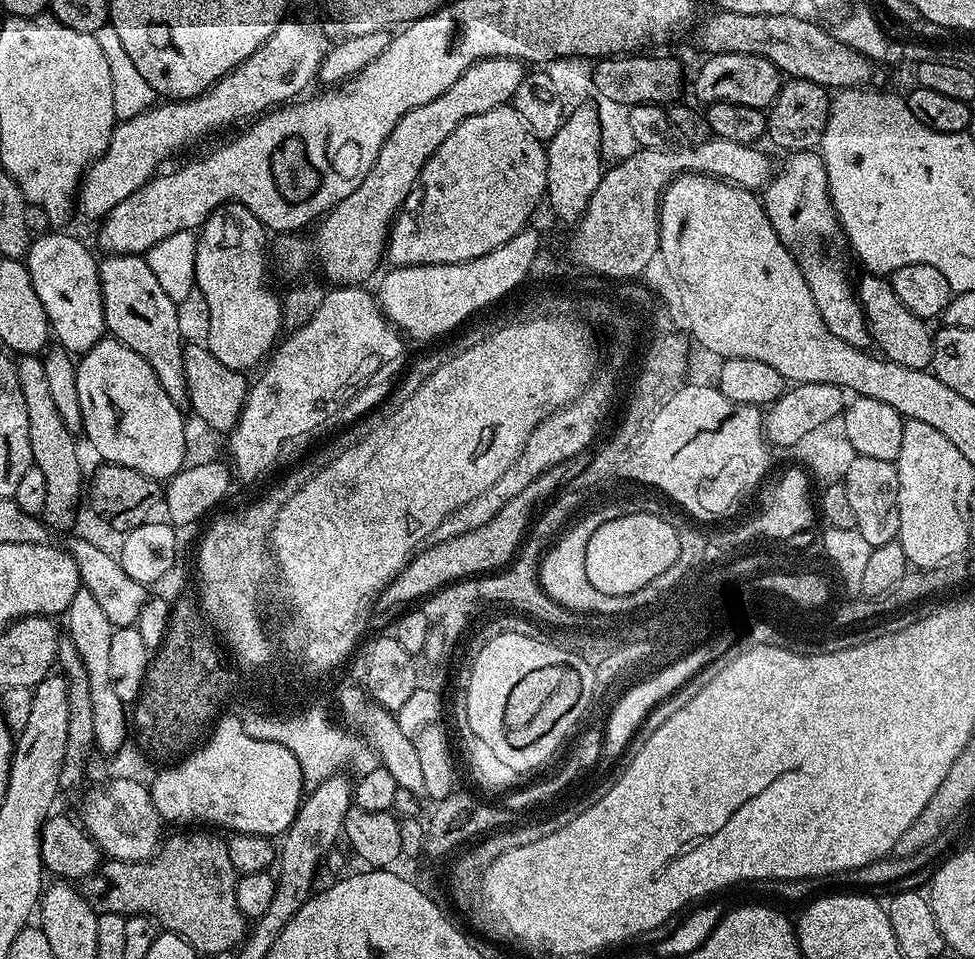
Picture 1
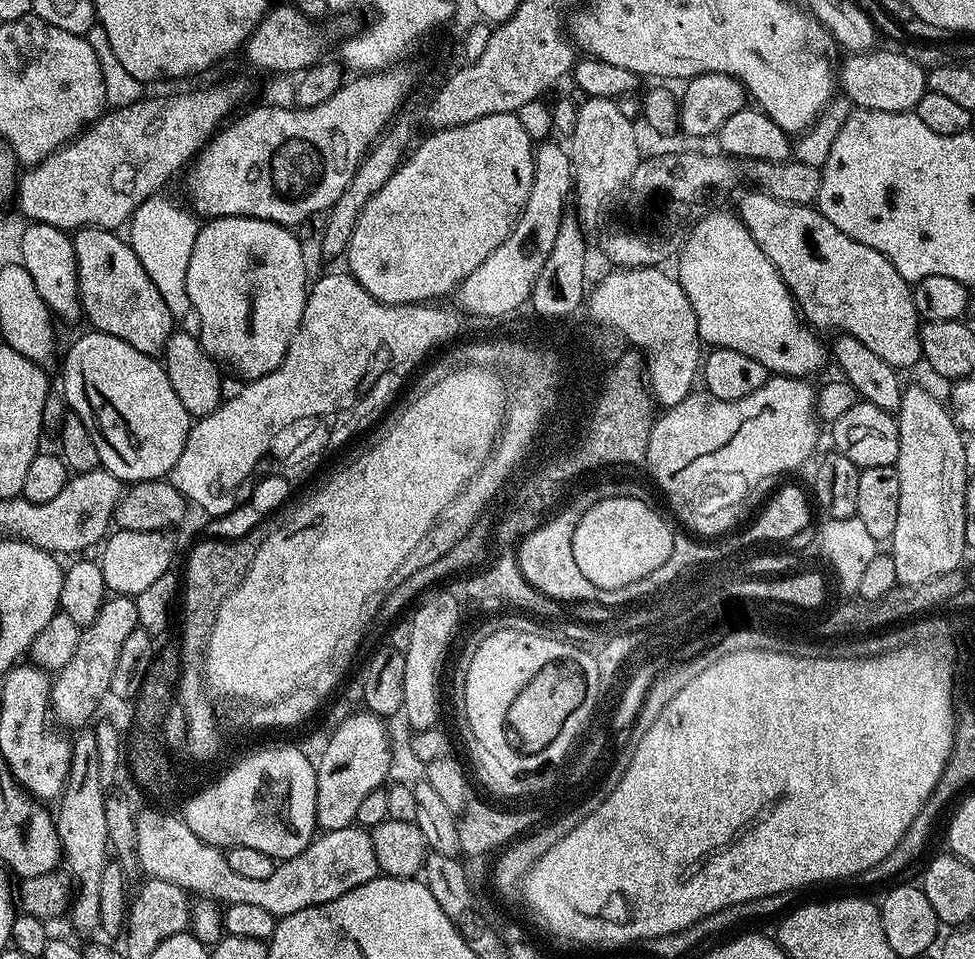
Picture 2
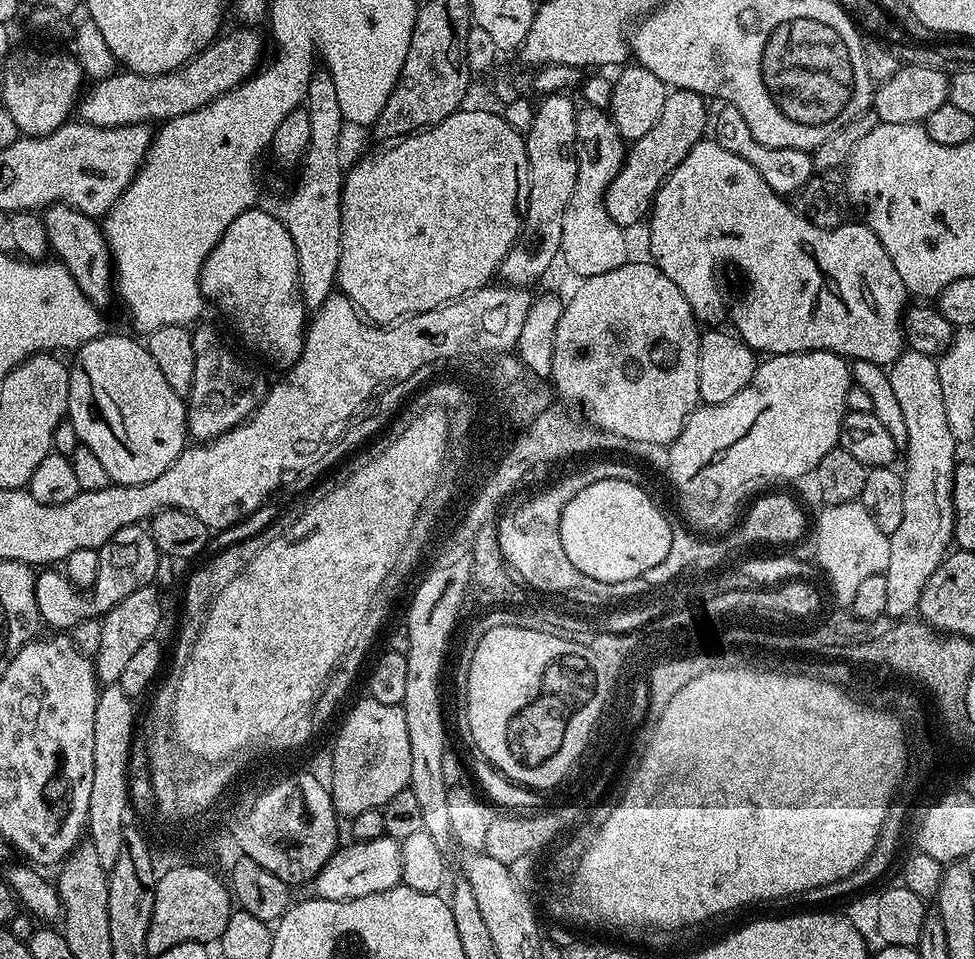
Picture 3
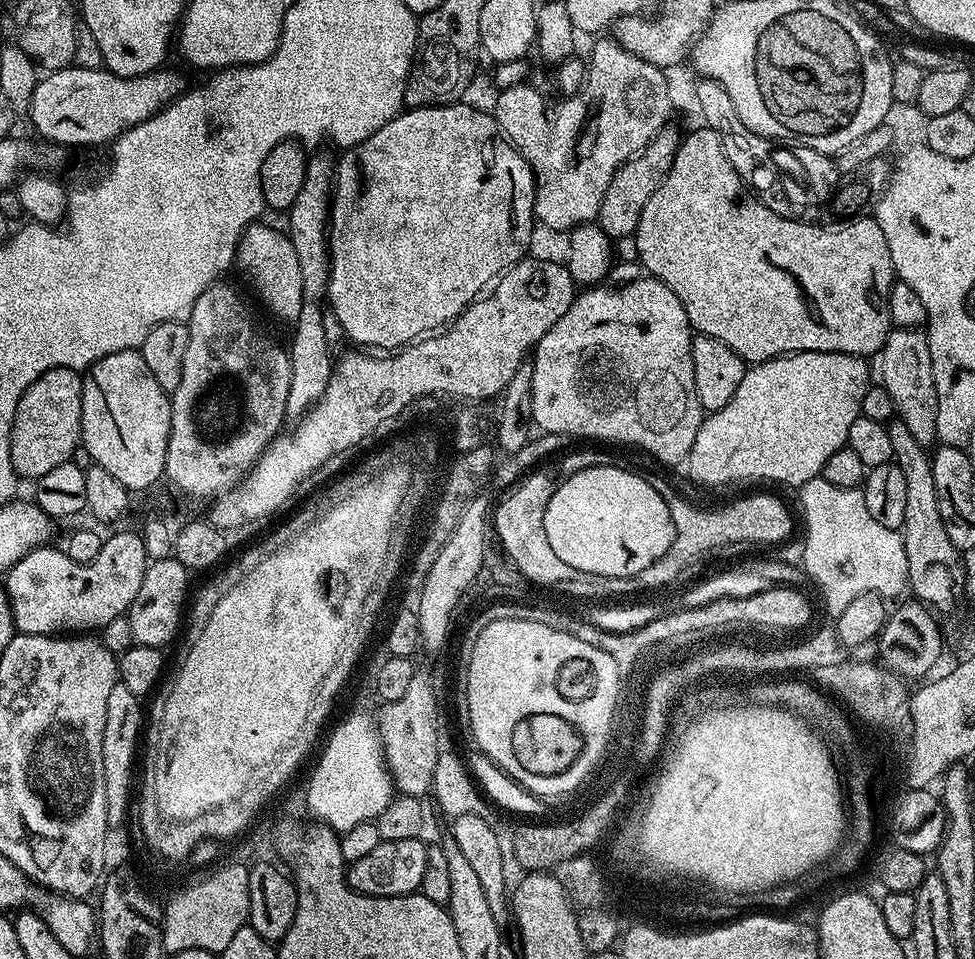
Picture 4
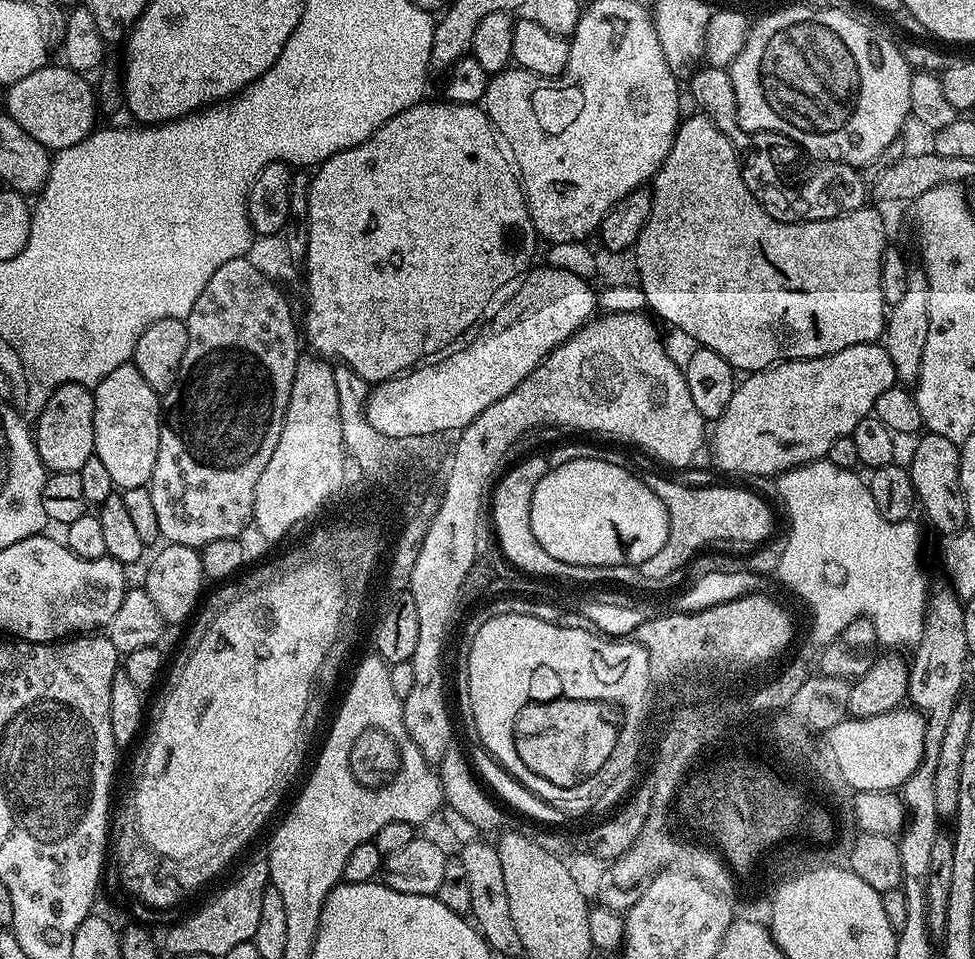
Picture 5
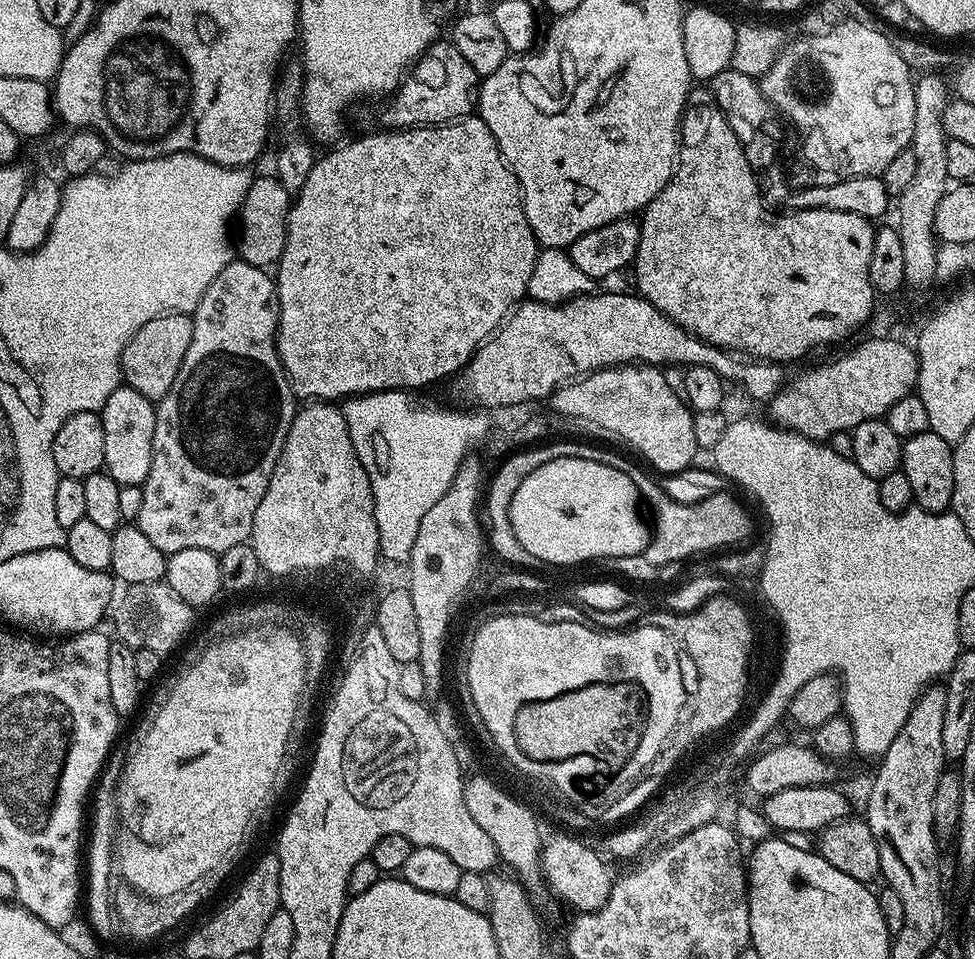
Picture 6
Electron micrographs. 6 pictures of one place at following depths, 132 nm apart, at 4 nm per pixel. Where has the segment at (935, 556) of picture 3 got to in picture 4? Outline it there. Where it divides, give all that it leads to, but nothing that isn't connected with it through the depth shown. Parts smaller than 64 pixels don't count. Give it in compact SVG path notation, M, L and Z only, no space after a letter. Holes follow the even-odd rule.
M893 327L889 331L884 349L878 353L880 360L879 383L894 398L896 416L918 443L931 445L936 440L936 391L934 370L930 362L928 338L923 331L915 328Z

